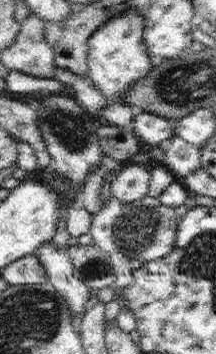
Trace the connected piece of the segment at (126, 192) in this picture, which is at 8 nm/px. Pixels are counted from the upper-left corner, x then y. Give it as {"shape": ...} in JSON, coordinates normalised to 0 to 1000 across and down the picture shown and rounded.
{"shape":[[[593,460],[523,511],[514,540],[565,571],[671,562],[699,540],[704,486],[662,466]]]}

